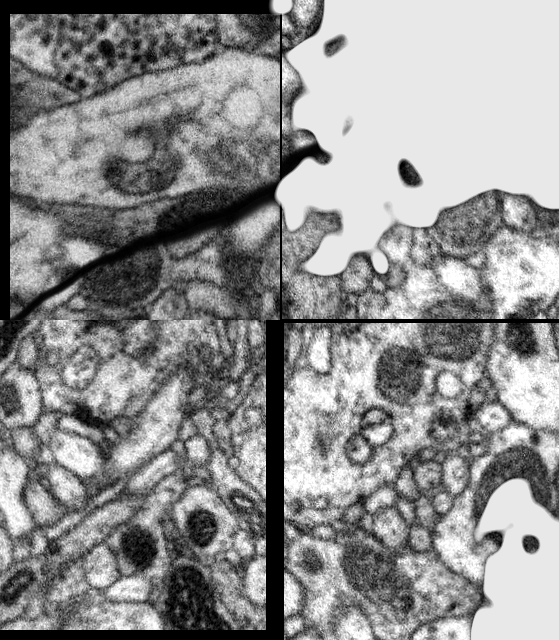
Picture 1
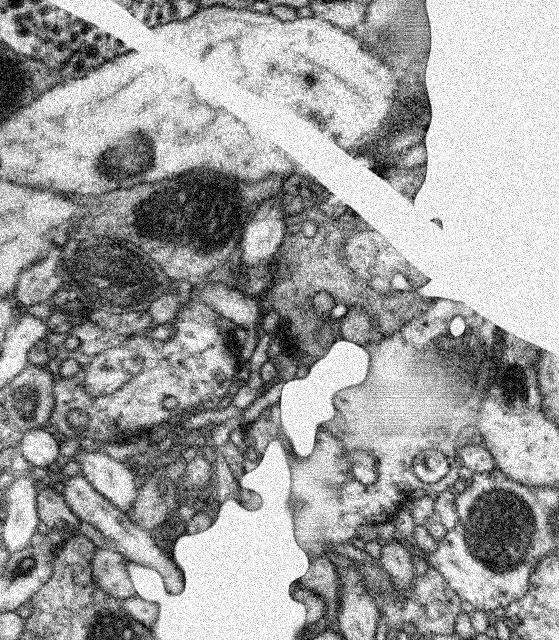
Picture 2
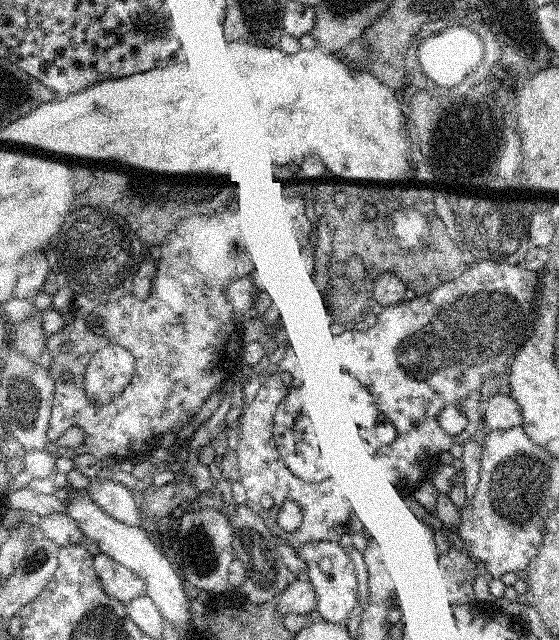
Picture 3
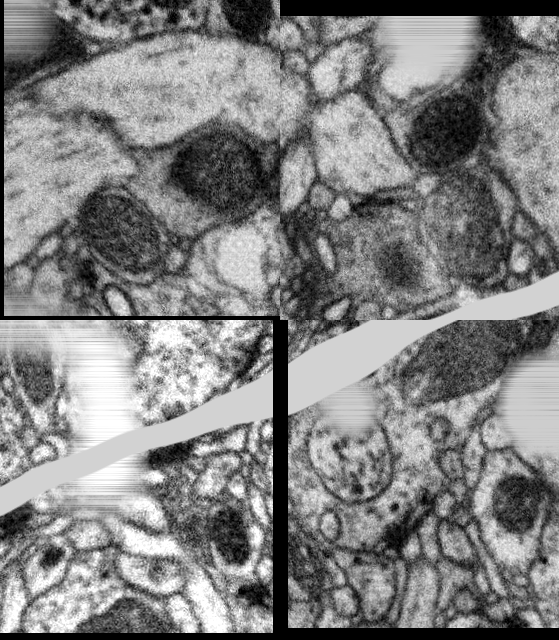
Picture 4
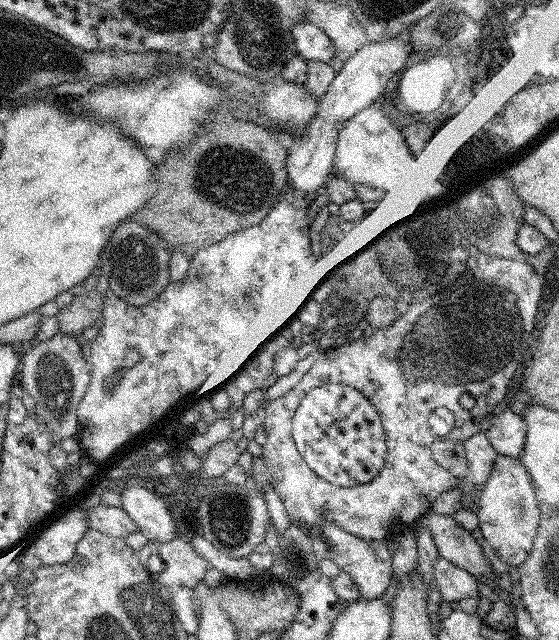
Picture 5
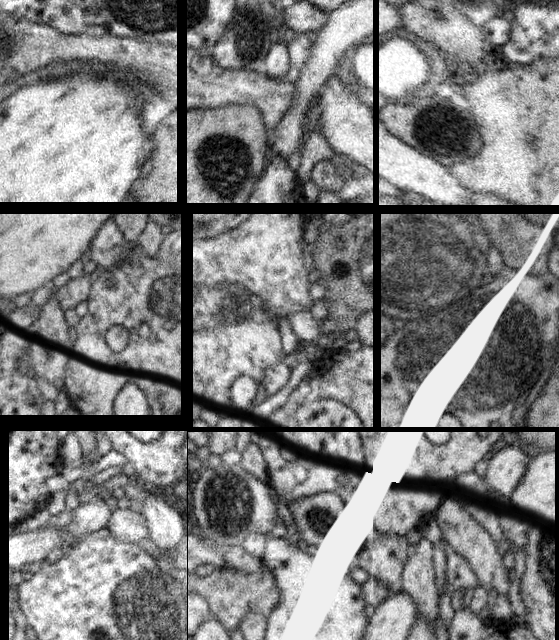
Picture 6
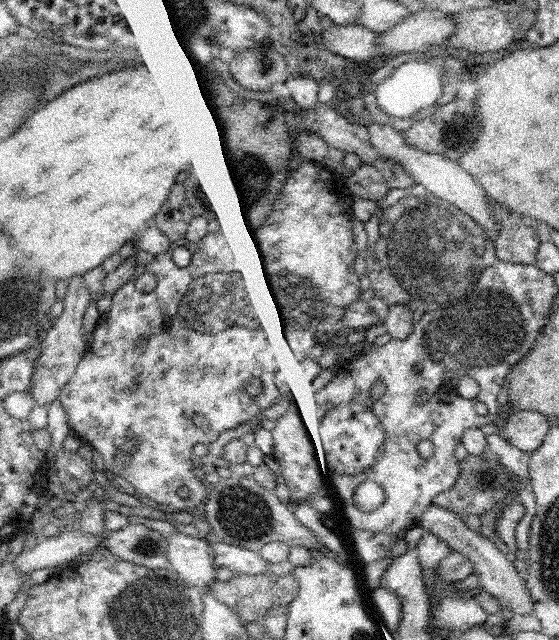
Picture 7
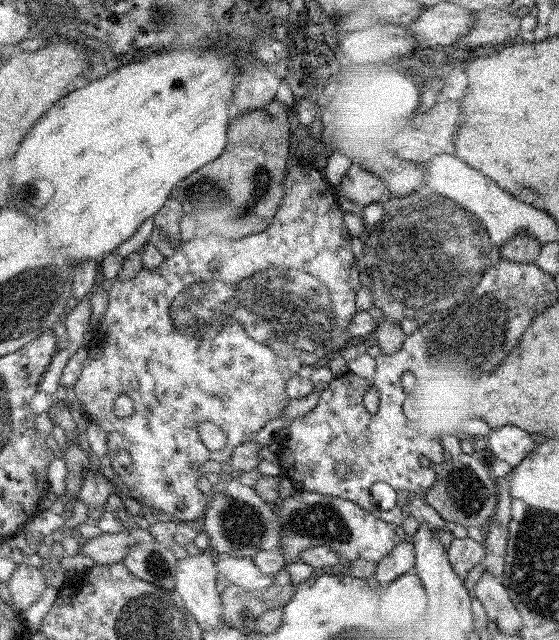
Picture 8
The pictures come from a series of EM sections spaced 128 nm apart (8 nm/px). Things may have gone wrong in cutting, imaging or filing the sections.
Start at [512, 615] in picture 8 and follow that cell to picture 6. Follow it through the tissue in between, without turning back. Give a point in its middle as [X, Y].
[461, 534]

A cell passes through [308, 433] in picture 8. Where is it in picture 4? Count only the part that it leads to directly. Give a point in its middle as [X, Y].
[453, 366]

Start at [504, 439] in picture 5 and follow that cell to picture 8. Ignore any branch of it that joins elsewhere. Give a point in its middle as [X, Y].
[511, 445]

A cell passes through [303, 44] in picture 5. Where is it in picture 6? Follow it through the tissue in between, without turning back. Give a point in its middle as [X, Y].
[303, 18]

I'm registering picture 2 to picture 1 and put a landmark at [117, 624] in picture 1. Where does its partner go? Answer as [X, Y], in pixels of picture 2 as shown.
[115, 638]

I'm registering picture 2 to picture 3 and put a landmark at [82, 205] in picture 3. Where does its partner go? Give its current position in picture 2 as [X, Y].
[98, 233]

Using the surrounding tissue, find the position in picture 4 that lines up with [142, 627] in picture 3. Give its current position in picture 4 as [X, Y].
[163, 621]

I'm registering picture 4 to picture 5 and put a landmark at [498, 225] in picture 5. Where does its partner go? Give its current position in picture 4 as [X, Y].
[493, 247]

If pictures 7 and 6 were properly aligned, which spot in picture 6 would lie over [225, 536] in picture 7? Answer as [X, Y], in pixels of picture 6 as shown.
[212, 525]

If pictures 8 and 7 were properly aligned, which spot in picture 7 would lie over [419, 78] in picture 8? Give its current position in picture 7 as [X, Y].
[429, 80]

